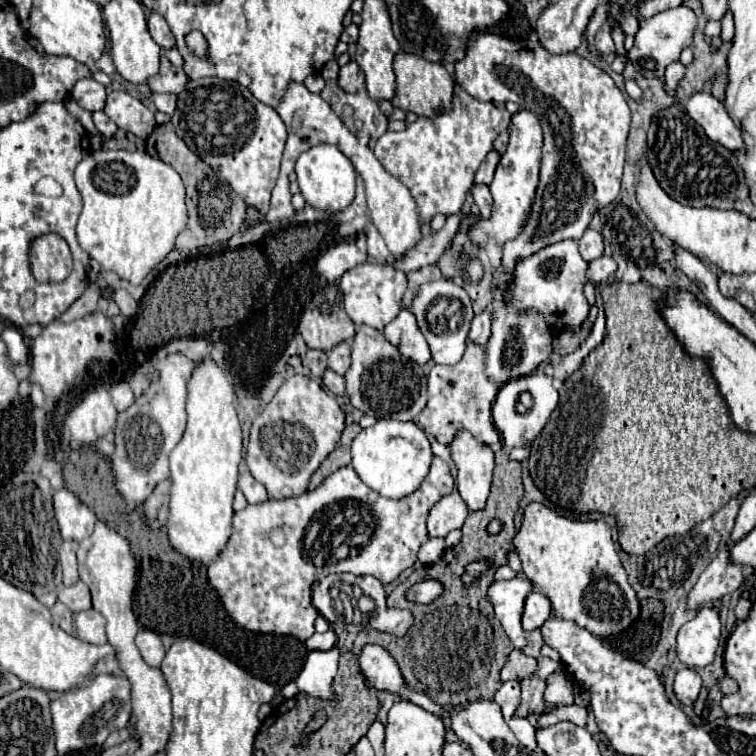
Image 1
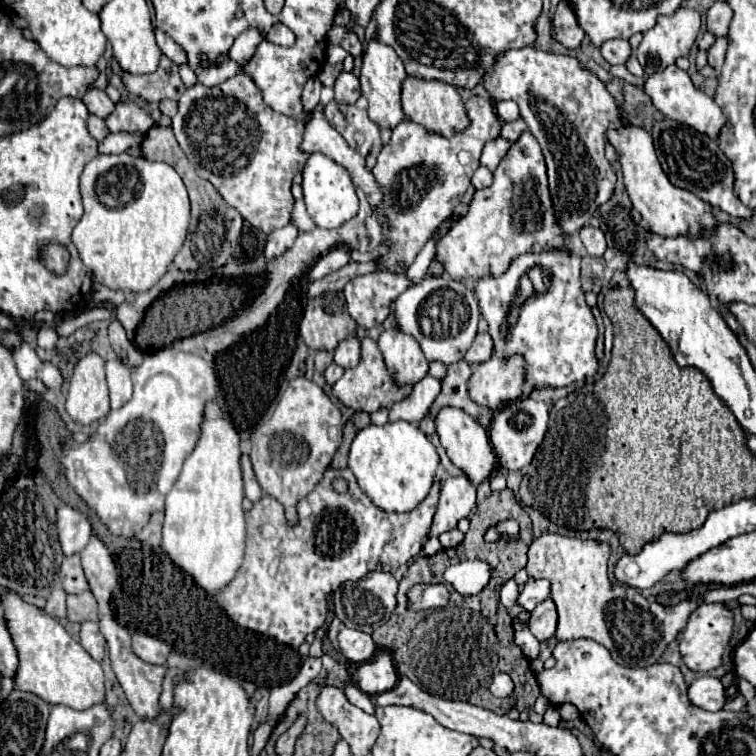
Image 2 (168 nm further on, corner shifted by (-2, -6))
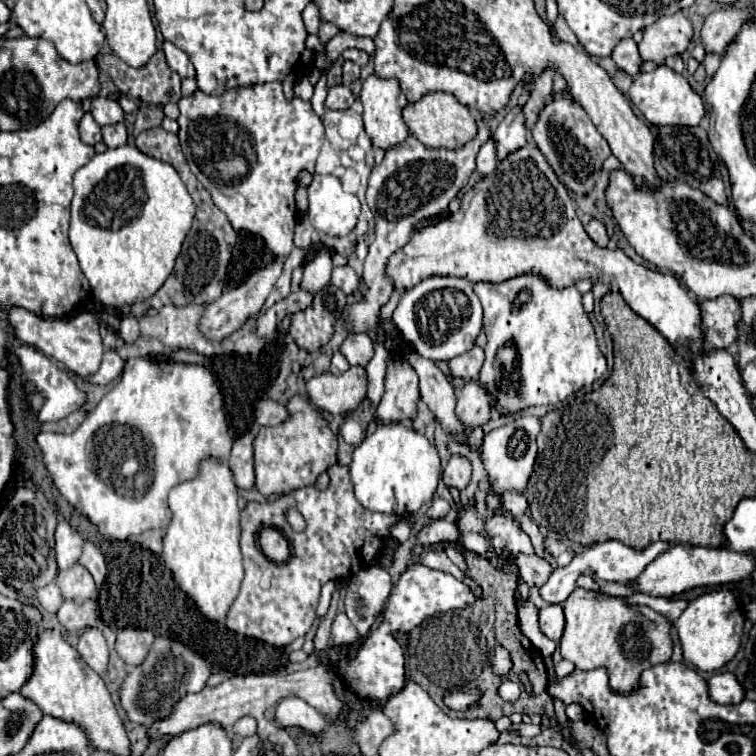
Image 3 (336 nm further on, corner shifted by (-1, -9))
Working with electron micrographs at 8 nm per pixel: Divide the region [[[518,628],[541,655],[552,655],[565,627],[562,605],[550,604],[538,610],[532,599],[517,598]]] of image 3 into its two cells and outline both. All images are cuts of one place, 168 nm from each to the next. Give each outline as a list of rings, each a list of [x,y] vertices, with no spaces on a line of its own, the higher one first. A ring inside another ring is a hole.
[[[517,598],[518,628],[523,636],[529,639],[534,648],[541,652],[541,655],[552,655],[556,650],[557,643],[544,636],[538,624],[538,608],[532,599]]]
[[[550,604],[538,610],[538,624],[544,636],[558,643],[565,627],[562,605]]]

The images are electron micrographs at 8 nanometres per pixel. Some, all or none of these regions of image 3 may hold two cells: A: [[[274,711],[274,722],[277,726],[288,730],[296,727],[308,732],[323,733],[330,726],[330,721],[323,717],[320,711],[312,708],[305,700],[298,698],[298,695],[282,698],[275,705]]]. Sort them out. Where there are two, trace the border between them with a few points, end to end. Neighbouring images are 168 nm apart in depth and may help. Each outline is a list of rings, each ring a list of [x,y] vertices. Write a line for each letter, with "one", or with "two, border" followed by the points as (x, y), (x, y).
A: one

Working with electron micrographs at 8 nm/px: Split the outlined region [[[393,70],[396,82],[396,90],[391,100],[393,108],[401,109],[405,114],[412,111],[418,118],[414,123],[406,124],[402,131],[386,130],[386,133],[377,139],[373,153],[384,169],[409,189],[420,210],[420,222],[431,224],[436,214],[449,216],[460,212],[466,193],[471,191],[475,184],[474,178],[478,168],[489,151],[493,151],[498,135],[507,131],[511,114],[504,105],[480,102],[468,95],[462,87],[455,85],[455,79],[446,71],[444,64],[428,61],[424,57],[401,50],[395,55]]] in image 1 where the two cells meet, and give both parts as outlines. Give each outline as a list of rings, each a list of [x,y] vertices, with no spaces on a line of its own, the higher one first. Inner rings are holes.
[[[401,50],[395,55],[393,70],[396,82],[396,90],[391,100],[393,108],[401,109],[405,114],[412,111],[423,117],[433,117],[451,109],[455,79],[446,71],[444,64]]]
[[[455,85],[449,111],[433,117],[418,116],[414,123],[406,124],[402,131],[386,130],[386,133],[377,139],[373,153],[384,169],[409,189],[420,210],[420,222],[431,224],[436,214],[449,216],[460,212],[465,203],[466,193],[471,191],[475,184],[474,178],[478,168],[489,151],[493,151],[494,141],[498,135],[507,131],[510,120],[511,114],[504,105],[477,101],[462,87]]]

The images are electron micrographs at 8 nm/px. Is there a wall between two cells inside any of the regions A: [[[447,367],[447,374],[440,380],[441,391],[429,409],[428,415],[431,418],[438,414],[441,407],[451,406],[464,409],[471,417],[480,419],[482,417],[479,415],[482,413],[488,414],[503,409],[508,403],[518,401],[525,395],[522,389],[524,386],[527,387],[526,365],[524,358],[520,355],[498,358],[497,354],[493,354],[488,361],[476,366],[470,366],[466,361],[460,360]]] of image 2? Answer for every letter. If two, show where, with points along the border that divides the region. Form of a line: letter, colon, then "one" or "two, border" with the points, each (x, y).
A: two, border (473, 366), (466, 382), (467, 392), (477, 404), (485, 406), (490, 412)

